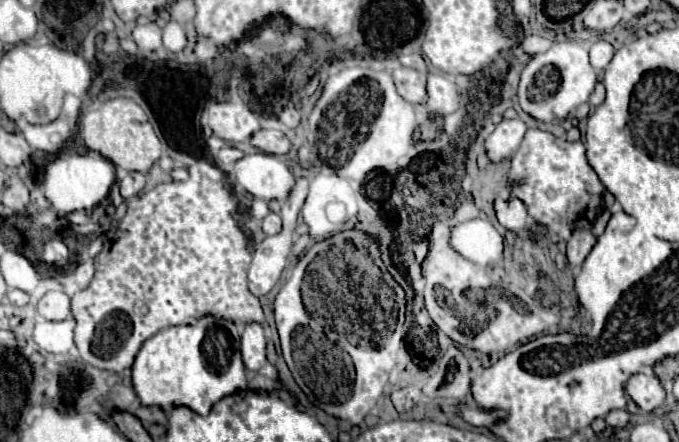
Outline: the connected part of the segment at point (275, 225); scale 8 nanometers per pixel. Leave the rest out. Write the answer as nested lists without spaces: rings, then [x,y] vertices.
[[[268,213],[268,215],[264,217],[262,229],[264,229],[266,235],[276,235],[276,233],[280,233],[280,229],[282,229],[282,219],[280,219],[280,215]]]

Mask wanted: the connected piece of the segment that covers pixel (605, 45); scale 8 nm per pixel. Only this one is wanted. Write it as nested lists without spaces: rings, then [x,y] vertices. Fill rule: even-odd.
[[[594,41],[592,47],[590,47],[590,63],[596,71],[602,71],[610,59],[614,57],[614,47],[608,43],[608,41]]]

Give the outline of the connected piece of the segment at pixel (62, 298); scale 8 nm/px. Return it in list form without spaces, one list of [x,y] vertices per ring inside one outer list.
[[[50,291],[40,299],[40,315],[50,321],[62,321],[70,317],[70,297],[62,291]]]

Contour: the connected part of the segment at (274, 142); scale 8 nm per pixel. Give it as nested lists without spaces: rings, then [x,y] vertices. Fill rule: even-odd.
[[[260,129],[256,135],[252,135],[250,143],[260,149],[262,153],[272,153],[272,155],[284,155],[290,151],[290,141],[282,131],[276,129]]]

